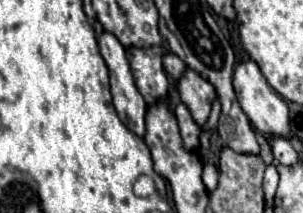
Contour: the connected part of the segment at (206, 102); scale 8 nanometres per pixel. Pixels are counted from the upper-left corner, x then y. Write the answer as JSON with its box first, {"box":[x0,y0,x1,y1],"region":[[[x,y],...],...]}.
{"box":[178,67,216,125],"region":[[[186,67],[184,77],[180,77],[180,81],[178,81],[178,93],[180,93],[182,103],[190,109],[194,121],[198,125],[206,123],[212,101],[216,97],[214,87],[206,79],[202,79],[194,69]]]}

